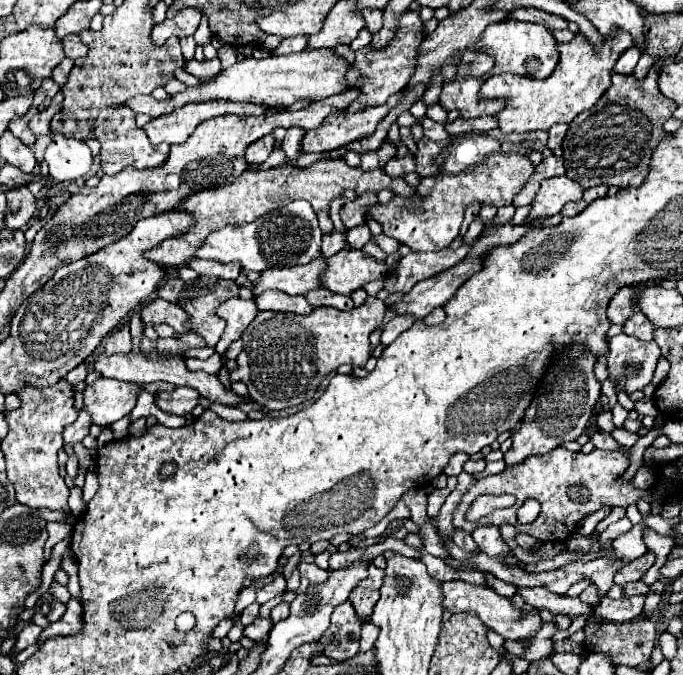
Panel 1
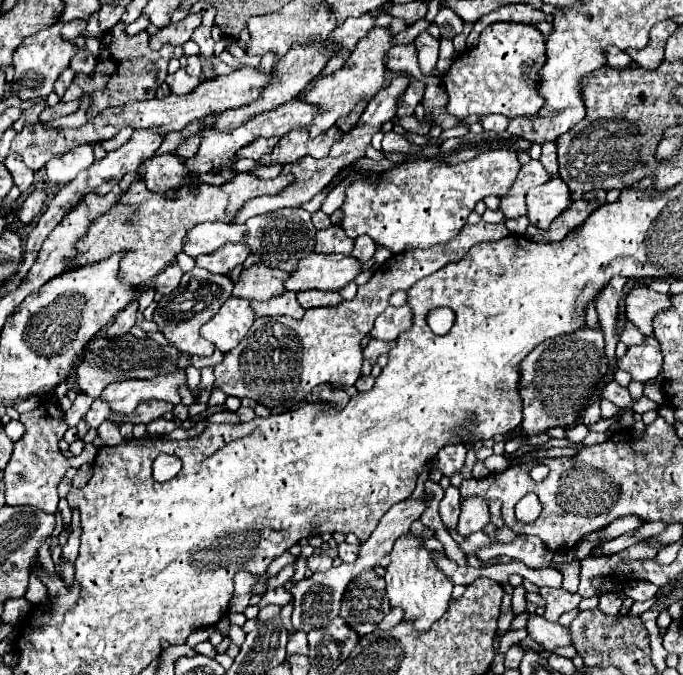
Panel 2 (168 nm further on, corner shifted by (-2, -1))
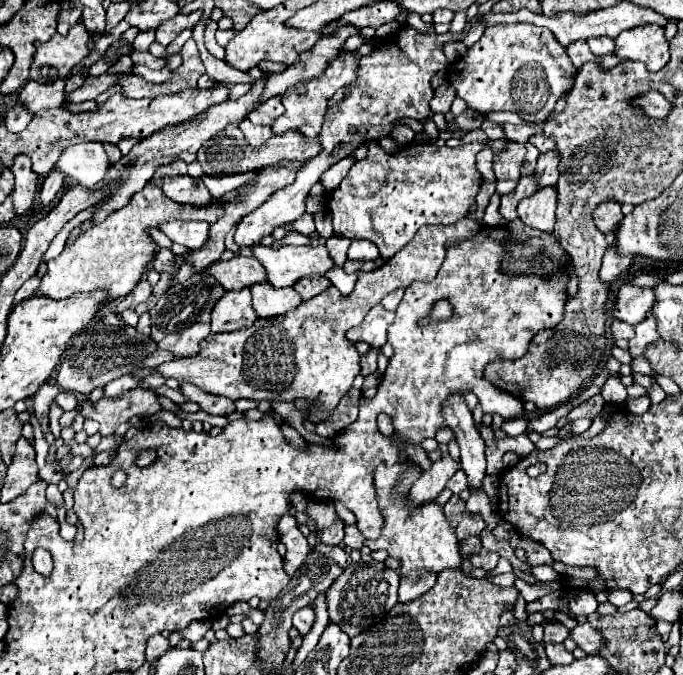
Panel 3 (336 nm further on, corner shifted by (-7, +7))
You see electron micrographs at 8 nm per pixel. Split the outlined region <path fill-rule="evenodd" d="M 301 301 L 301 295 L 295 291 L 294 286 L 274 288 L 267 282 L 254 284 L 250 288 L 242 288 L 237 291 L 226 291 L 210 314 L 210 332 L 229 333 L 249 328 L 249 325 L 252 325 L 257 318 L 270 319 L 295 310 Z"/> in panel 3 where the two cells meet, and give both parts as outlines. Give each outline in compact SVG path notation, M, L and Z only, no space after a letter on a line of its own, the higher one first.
M265 282L250 286L252 306L258 318L270 319L295 310L301 304L301 295L294 286L274 288Z
M250 288L226 291L210 314L210 332L229 333L249 328L257 318Z

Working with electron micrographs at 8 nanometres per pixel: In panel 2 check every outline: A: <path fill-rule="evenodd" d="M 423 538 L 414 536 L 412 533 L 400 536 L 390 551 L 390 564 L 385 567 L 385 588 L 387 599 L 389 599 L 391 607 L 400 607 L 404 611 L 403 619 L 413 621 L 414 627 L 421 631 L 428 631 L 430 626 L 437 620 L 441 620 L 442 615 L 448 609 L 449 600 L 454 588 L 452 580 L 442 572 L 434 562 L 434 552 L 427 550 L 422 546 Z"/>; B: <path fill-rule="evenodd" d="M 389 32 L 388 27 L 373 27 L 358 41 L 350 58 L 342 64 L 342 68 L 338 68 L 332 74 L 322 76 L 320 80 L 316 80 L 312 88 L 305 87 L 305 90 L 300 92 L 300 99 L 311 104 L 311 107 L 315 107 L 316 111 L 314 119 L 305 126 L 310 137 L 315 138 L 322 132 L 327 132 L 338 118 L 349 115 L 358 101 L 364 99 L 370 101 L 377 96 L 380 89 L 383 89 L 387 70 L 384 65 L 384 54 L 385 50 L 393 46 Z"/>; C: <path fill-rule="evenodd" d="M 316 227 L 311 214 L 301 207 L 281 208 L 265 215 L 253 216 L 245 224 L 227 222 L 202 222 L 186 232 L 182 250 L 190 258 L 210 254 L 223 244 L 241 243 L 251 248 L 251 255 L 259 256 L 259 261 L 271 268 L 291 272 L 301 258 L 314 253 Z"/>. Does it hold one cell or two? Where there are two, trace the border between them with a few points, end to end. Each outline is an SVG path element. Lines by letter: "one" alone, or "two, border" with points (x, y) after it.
A: one
B: one
C: one

